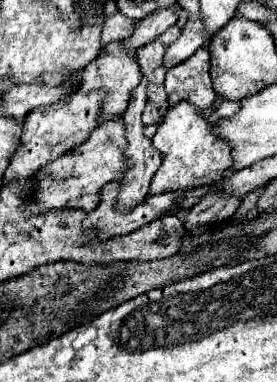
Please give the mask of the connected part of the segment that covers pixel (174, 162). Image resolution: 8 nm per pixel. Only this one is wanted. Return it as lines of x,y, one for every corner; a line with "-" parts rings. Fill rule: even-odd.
181,100
177,106
169,108
167,116
157,126
153,144
161,152
163,162
151,180
151,190
149,190
151,194
213,184
233,164
229,142
223,138
217,138
217,134
213,132
213,126
199,114
201,110
197,110
195,104
191,104
189,100

